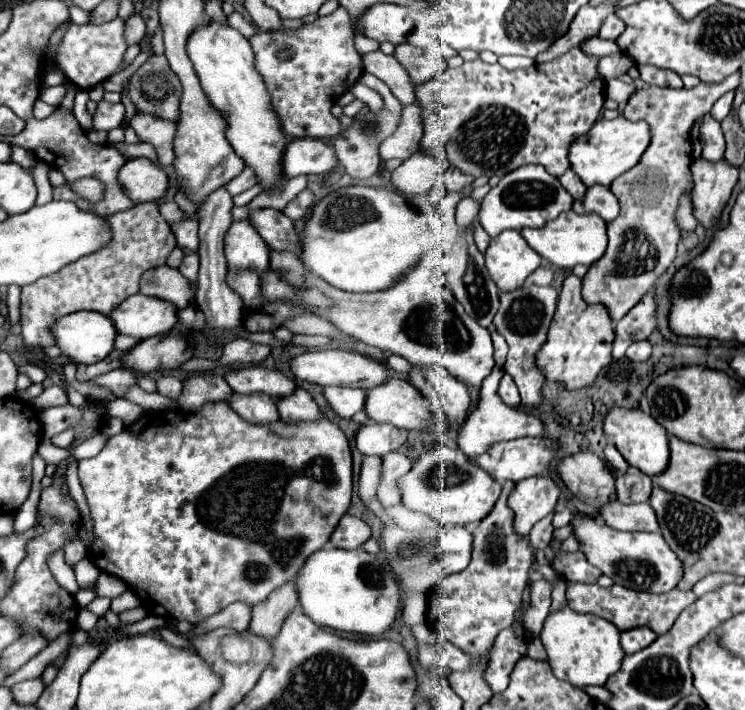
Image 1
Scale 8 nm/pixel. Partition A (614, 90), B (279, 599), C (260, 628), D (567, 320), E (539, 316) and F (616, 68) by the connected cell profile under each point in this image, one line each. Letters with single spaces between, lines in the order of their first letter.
A
B C
D
E
F

